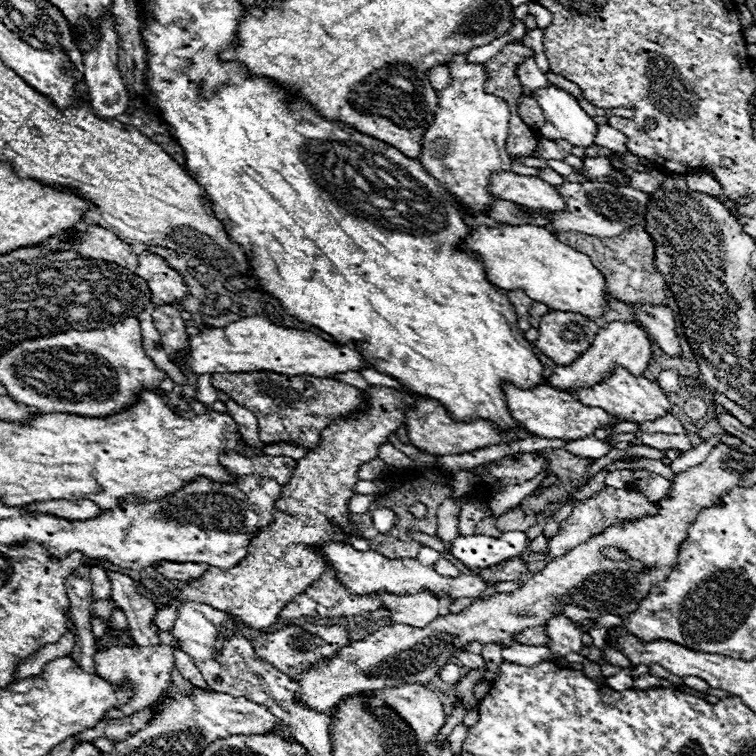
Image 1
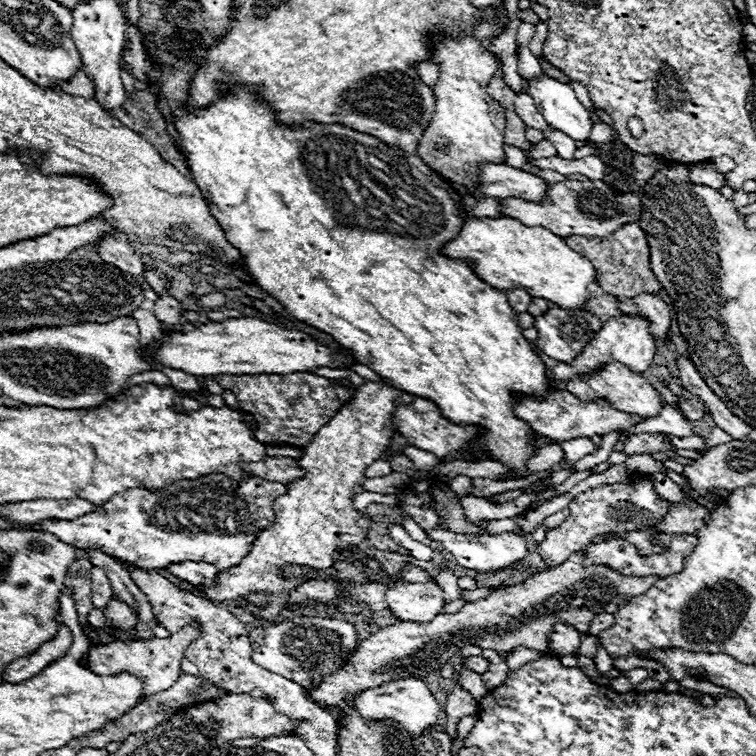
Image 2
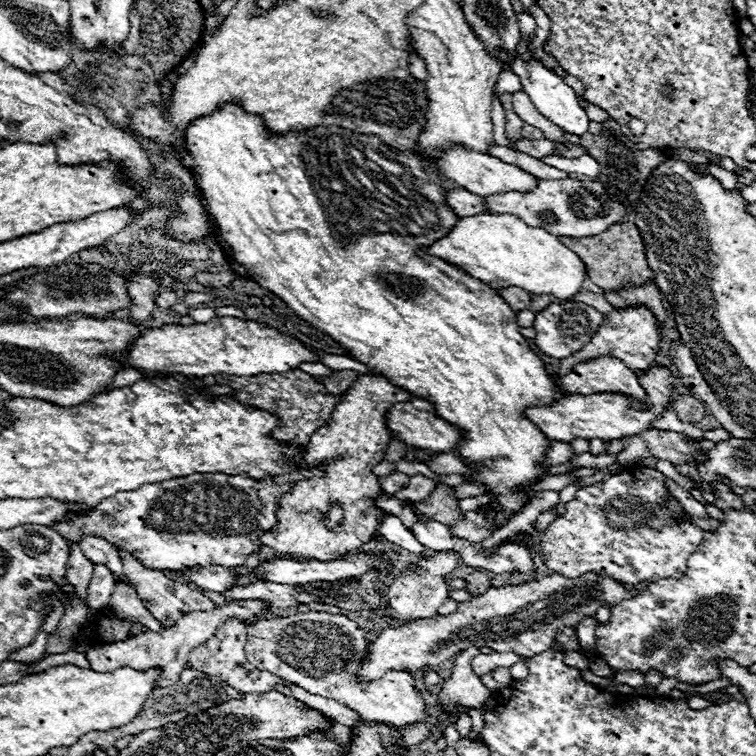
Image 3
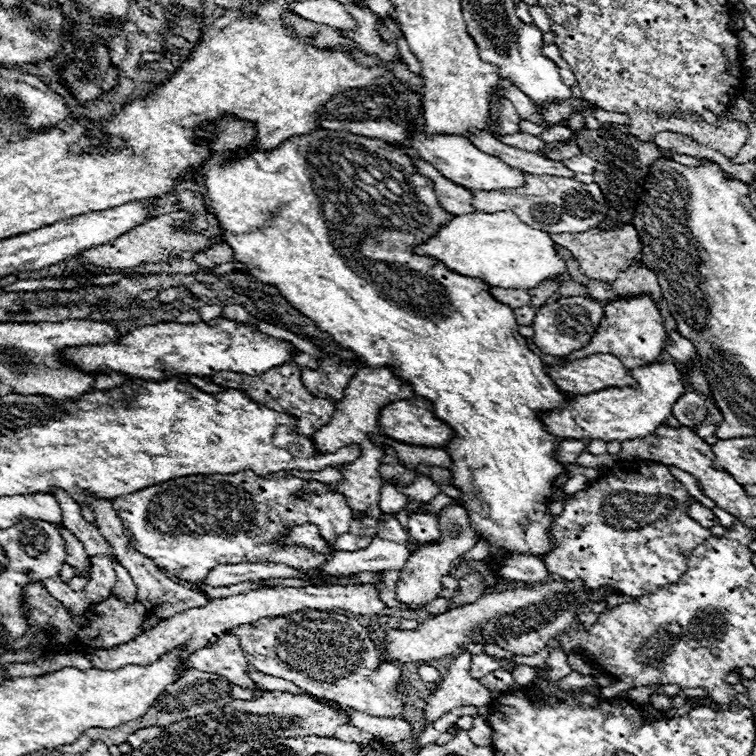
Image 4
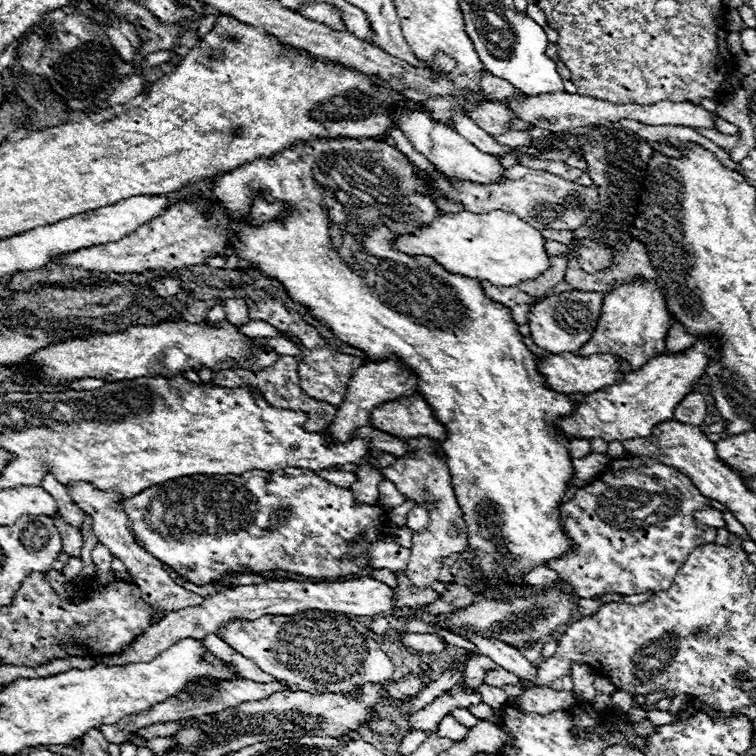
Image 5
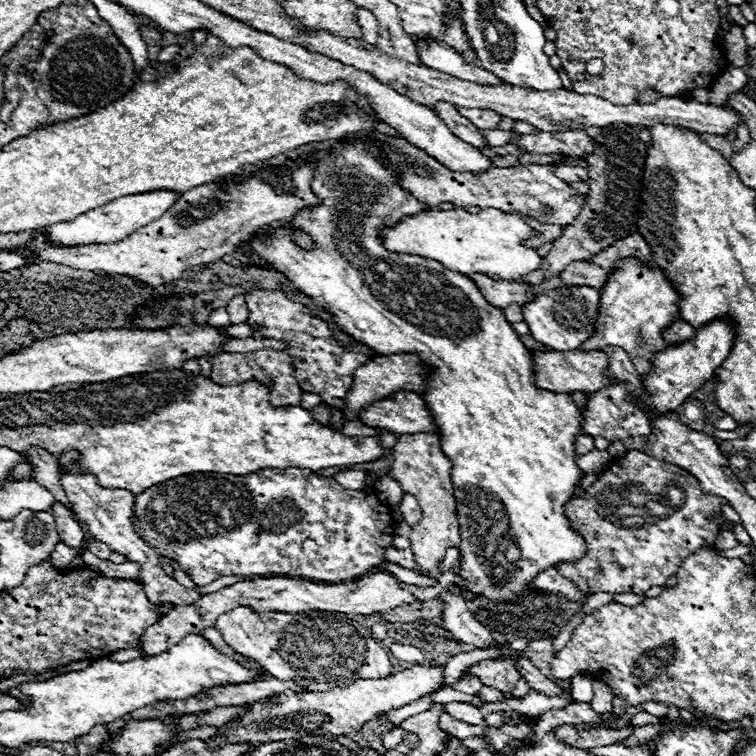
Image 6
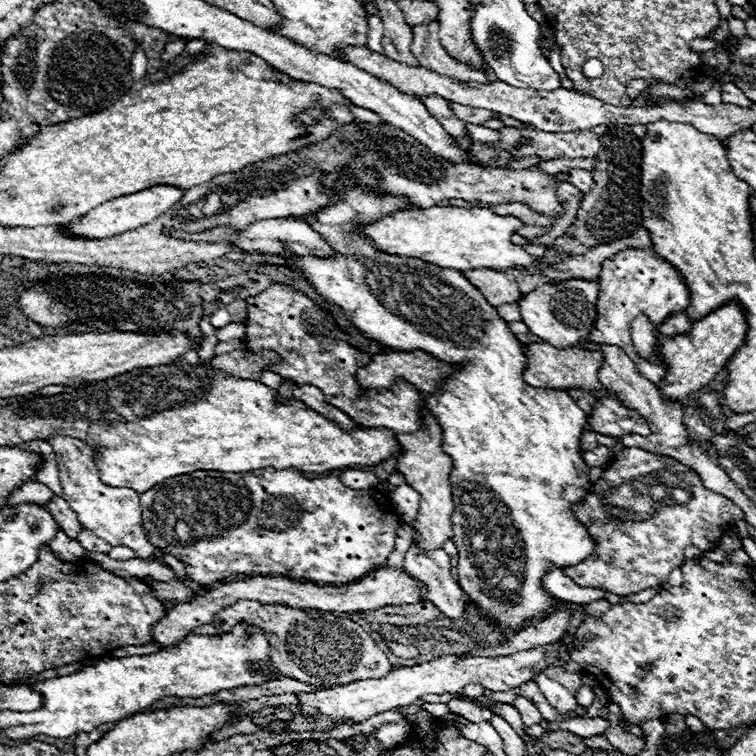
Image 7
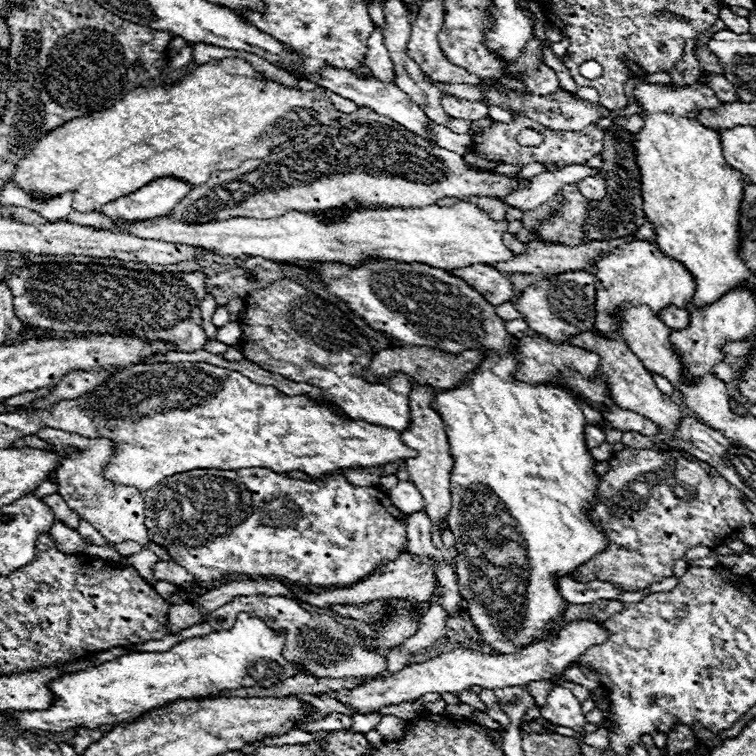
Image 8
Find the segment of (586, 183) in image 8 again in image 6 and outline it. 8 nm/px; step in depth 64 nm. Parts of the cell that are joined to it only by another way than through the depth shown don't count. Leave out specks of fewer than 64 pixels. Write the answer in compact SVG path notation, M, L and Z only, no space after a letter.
M552 166L552 172L558 174L558 178L562 178L564 182L580 182L588 178L588 170L580 168L580 166Z

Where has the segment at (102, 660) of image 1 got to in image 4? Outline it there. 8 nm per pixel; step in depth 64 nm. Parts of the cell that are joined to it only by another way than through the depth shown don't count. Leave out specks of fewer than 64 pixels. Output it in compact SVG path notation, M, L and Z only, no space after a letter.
M364 584L364 586L308 586L308 588L264 588L258 592L246 592L246 594L236 594L230 598L212 598L204 608L192 608L186 612L180 612L168 620L158 622L156 628L150 628L138 638L124 642L114 648L104 648L104 650L94 650L88 654L90 662L94 668L108 670L108 668L120 668L126 664L136 664L136 666L146 666L156 660L160 660L162 654L168 654L174 648L182 648L182 660L188 660L188 656L206 646L208 642L214 642L224 630L240 626L240 624L252 624L260 618L272 618L272 616L284 616L290 612L298 612L302 608L312 608L312 610L332 610L332 608L344 608L354 614L380 614L386 606L378 598L378 590L374 584Z

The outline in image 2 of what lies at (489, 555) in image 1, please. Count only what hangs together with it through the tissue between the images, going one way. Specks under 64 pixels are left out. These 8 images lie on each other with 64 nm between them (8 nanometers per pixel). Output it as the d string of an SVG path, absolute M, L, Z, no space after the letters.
M434 528L426 532L432 540L438 540L444 544L444 550L454 554L456 562L464 568L472 568L476 572L488 572L488 570L500 570L500 568L508 568L516 562L520 562L528 550L526 550L526 540L520 534L456 534L456 532L446 532L442 528Z

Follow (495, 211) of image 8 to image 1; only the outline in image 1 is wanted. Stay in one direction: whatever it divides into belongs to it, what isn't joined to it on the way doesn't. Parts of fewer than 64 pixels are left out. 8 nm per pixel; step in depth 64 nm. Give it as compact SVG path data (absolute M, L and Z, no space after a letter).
M634 226L632 230L626 230L620 236L614 238L598 238L598 236L586 236L578 232L554 232L552 234L572 246L574 250L586 254L592 258L594 266L602 270L606 278L606 290L626 302L626 304L656 304L656 306L668 306L666 304L666 280L658 272L654 260L656 260L656 244L652 236L646 232L644 226Z

